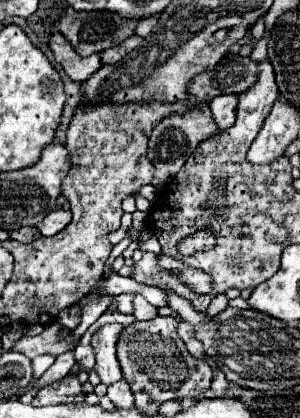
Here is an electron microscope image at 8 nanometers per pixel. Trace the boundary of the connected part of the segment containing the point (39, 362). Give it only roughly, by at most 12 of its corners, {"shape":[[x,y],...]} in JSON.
{"shape":[[37,356],[32,360],[34,377],[41,377],[55,361],[53,356]]}

